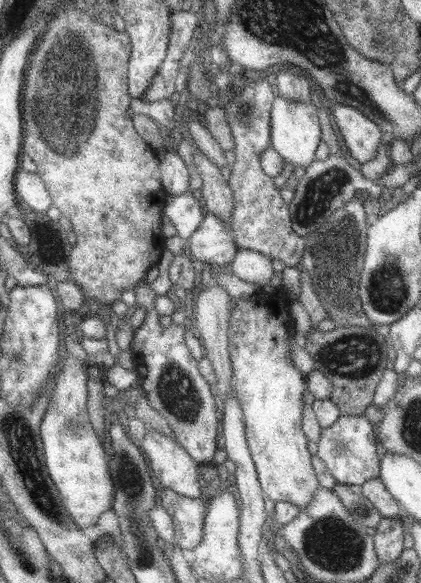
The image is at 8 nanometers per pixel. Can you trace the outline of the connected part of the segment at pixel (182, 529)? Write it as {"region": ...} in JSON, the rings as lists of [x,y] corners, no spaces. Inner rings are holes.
{"region":[[[162,487],[159,492],[159,505],[167,511],[173,525],[173,541],[179,548],[191,550],[203,538],[203,518],[207,500],[186,498],[173,490]]]}

